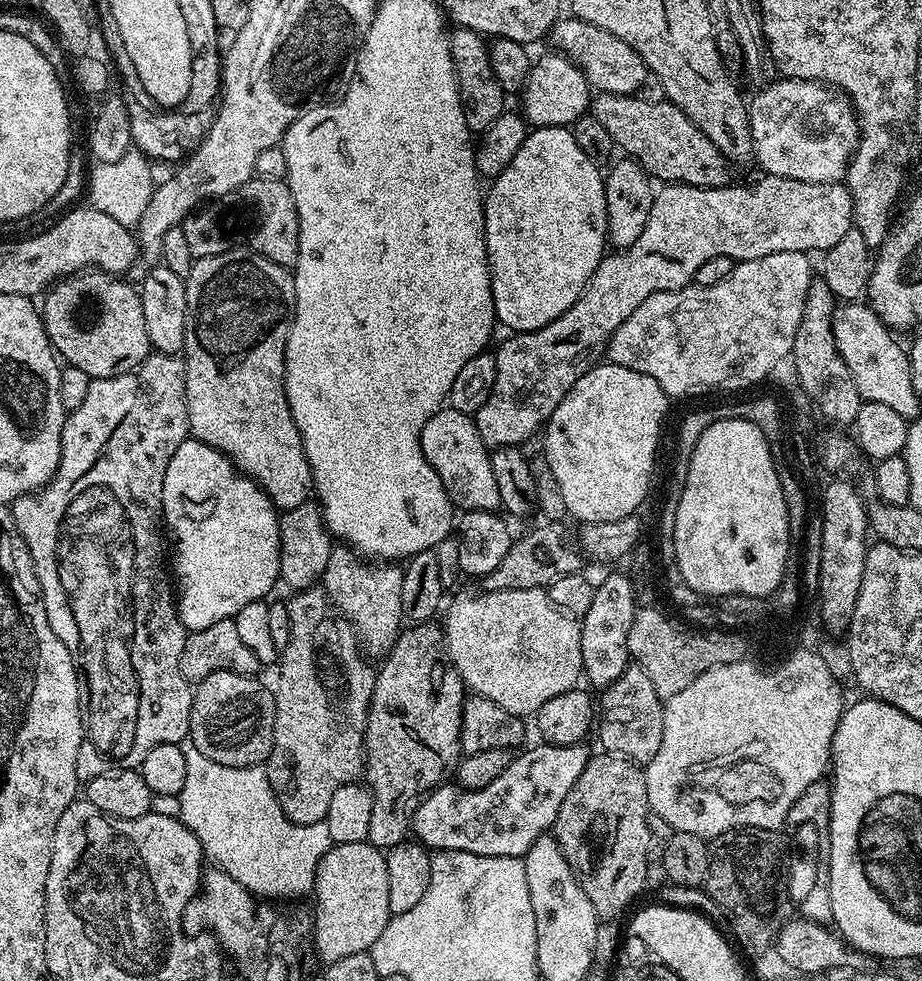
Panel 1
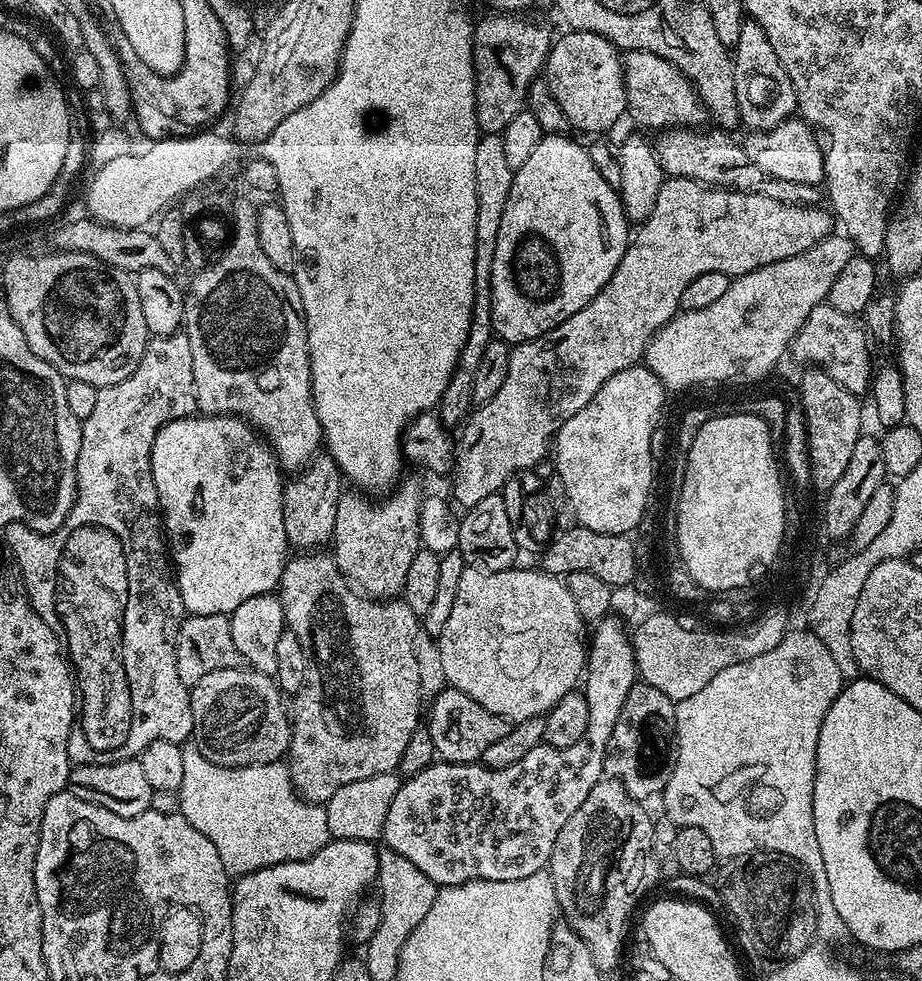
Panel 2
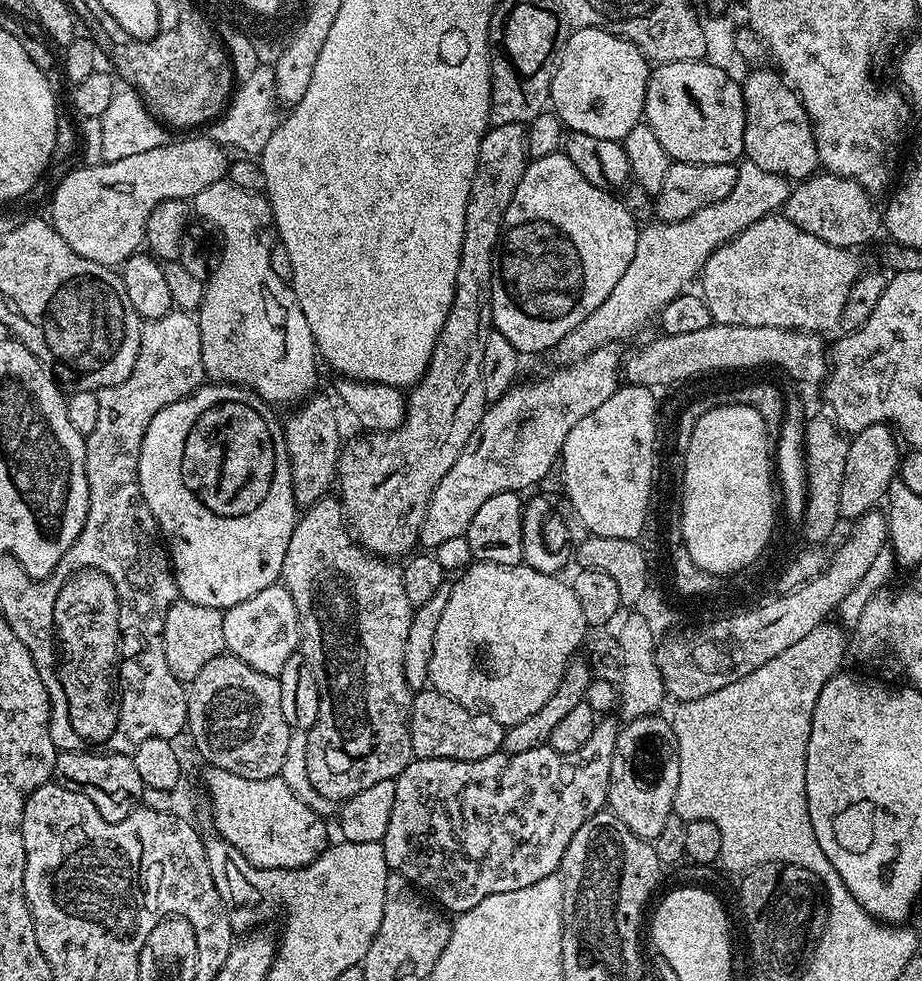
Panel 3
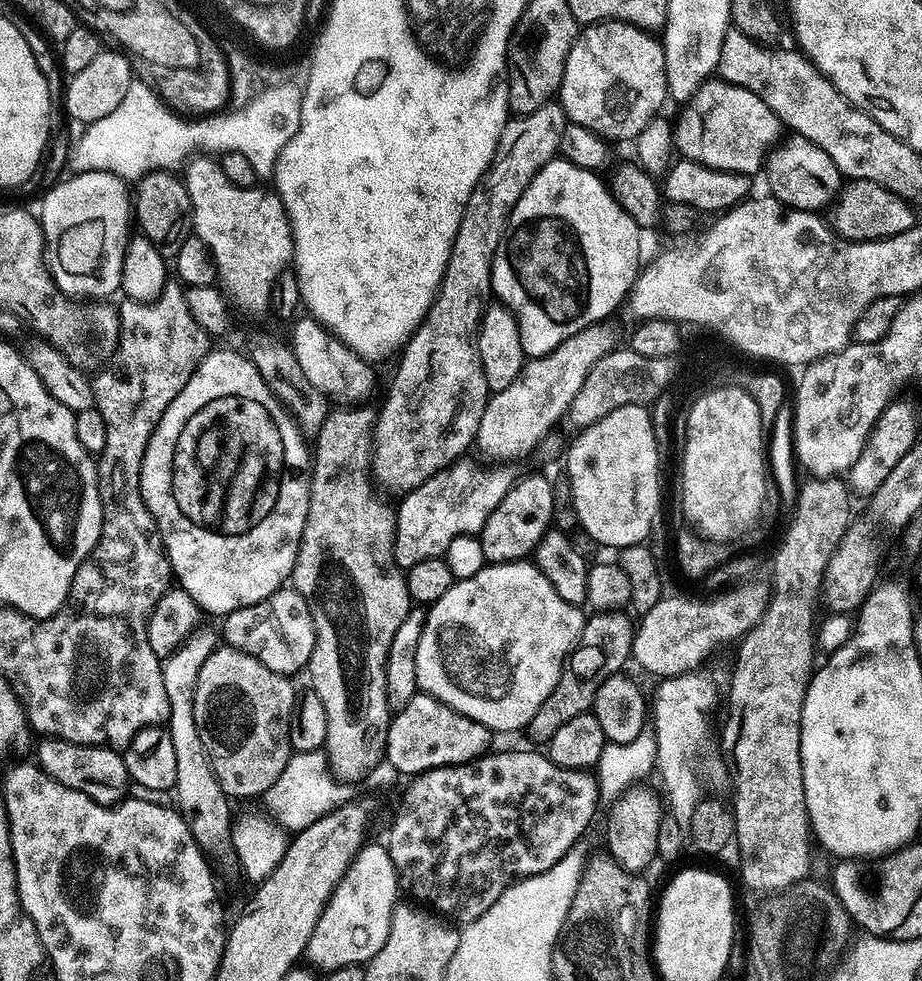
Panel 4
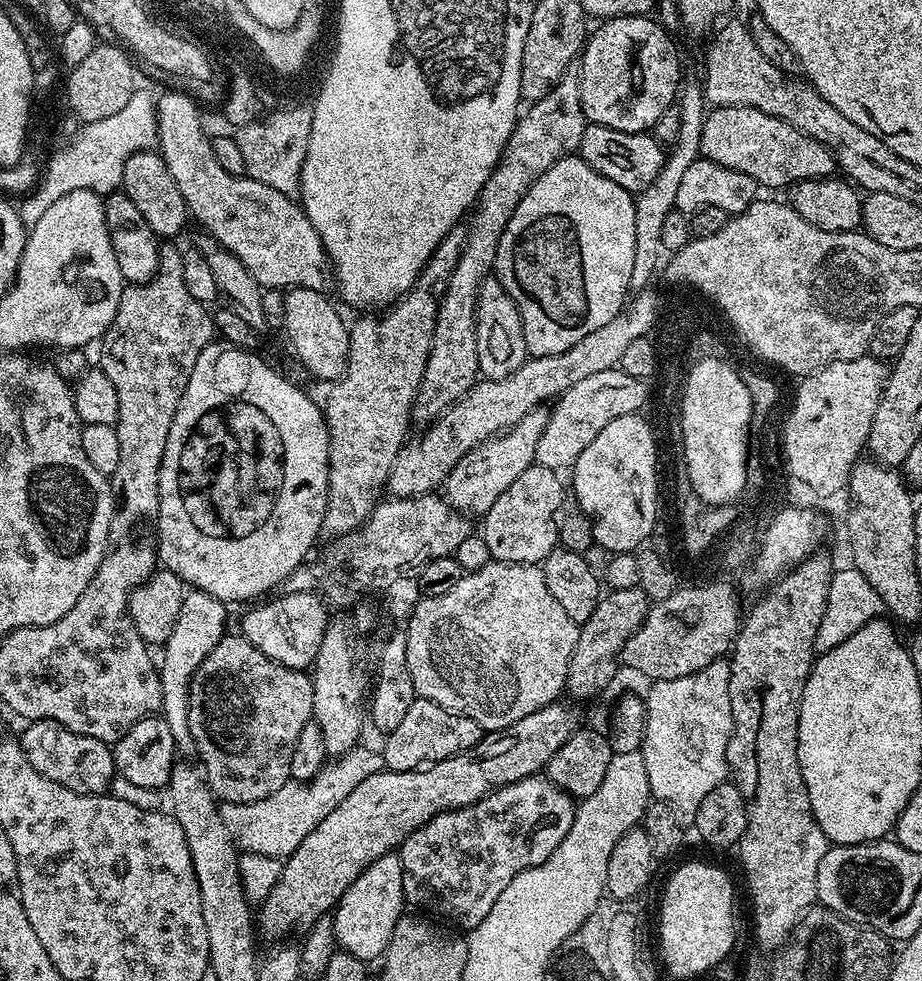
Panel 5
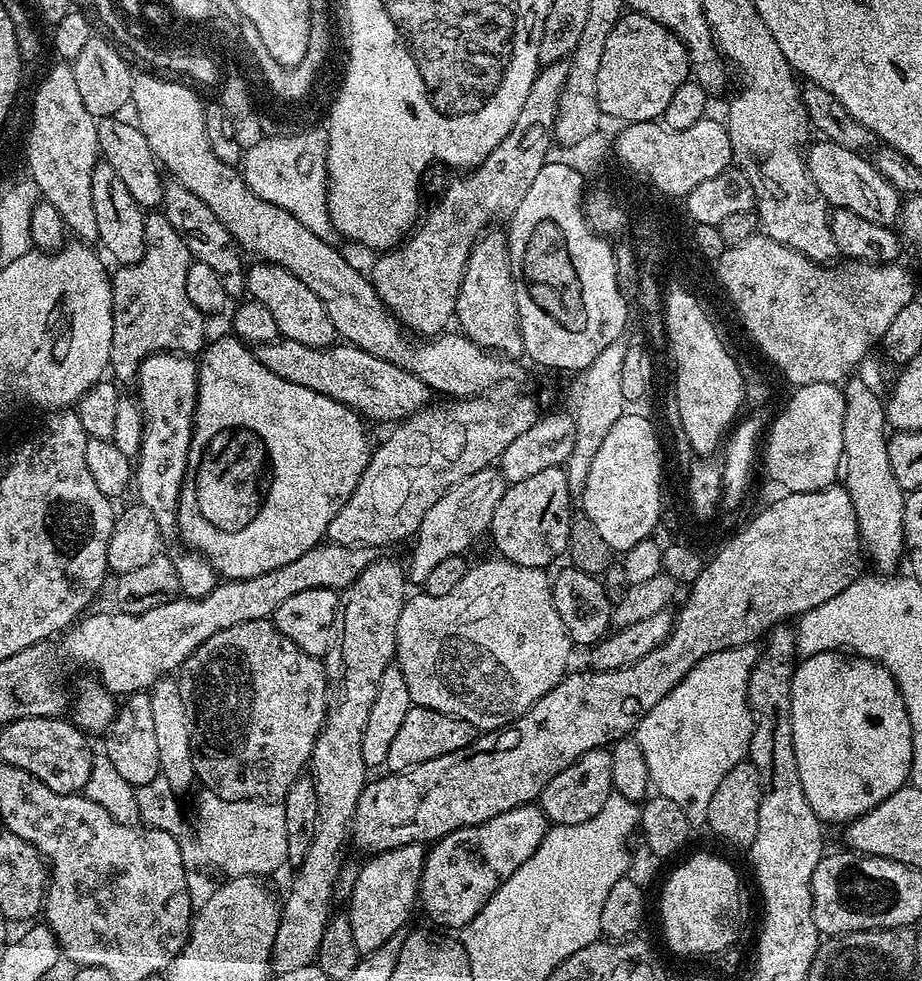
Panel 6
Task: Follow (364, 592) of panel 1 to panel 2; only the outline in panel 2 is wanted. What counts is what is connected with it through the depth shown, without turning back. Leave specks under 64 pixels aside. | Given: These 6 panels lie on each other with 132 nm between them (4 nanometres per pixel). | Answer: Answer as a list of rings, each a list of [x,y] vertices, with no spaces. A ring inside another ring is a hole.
[[[406,480],[395,490],[389,491],[385,500],[371,500],[368,497],[371,495],[363,491],[348,490],[352,492],[345,491],[338,502],[338,515],[334,517],[334,534],[331,538],[331,543],[336,544],[336,565],[357,589],[373,598],[396,598],[403,593],[410,562],[422,546],[422,495],[414,481]]]

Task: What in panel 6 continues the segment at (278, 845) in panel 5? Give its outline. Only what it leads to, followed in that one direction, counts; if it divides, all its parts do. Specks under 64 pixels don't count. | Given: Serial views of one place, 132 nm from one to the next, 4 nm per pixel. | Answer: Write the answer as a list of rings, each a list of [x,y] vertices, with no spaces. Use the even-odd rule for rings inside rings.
[[[205,791],[200,800],[197,840],[186,844],[187,851],[213,864],[225,877],[263,877],[287,863],[286,814],[283,803],[264,800],[224,800]]]

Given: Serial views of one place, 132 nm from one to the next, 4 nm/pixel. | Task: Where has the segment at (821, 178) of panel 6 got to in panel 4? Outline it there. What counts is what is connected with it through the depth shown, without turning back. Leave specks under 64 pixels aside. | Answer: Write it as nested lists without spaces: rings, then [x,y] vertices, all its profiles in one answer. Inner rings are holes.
[[[709,78],[697,86],[696,93],[683,101],[680,117],[674,120],[674,148],[685,160],[693,160],[707,168],[717,168],[723,172],[737,172],[746,178],[763,169],[765,159],[773,144],[781,137],[782,125],[779,118],[750,90],[728,80]]]

